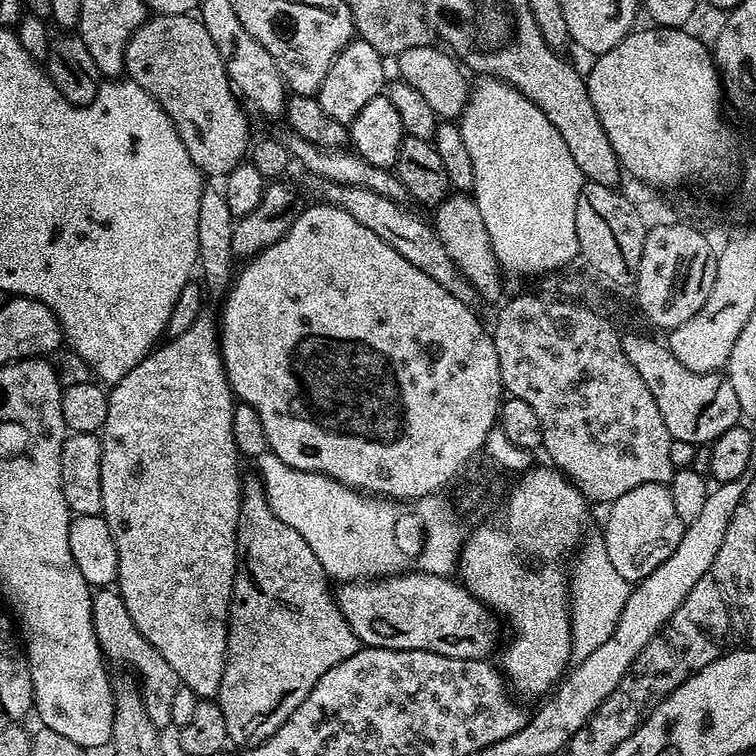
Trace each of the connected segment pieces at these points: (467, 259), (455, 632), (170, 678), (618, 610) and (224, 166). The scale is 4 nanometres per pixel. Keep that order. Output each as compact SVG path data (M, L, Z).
M450 194L438 205L435 205L436 220L434 227L442 246L446 246L446 254L454 258L454 266L474 286L481 301L496 300L500 296L500 276L502 269L490 242L490 234L486 234L486 222L482 222L482 214L478 211L475 199L468 194Z
M401 570L390 576L350 580L339 585L335 593L336 605L342 610L346 622L350 622L350 630L354 630L361 645L394 650L426 650L442 654L446 658L463 660L483 660L491 657L492 651L497 651L496 639L500 636L501 621L492 609L471 596L463 584L455 579L426 574L419 570L406 572Z
M109 586L93 591L92 617L97 638L102 642L112 640L111 659L113 656L118 663L133 668L133 670L128 670L134 673L135 679L139 683L140 692L144 696L146 714L150 714L150 722L154 722L154 726L161 730L171 729L173 722L170 718L170 709L174 703L174 694L178 694L178 690L182 686L180 679L178 674L174 674L170 662L166 662L166 658L162 658L162 654L158 654L158 650L154 650L154 646L150 646L150 642L146 642L146 638L142 638L138 626L134 626L134 622L126 610L124 599L115 587Z
M585 535L570 568L573 661L579 662L590 658L590 654L594 654L594 650L598 650L602 642L612 637L632 590L633 585L626 578L622 578L614 562L610 562L610 554L606 554L603 535Z
M156 14L145 19L143 26L134 30L134 34L128 40L124 51L123 71L127 79L142 86L142 90L146 90L146 94L153 96L162 106L162 110L166 110L170 122L174 122L182 138L182 146L186 146L190 158L201 173L208 175L209 172L212 176L224 178L237 166L245 163L250 152L245 105L238 99L232 87L222 54L218 54L218 46L214 46L210 33L206 31L206 26L195 15L161 16Z

